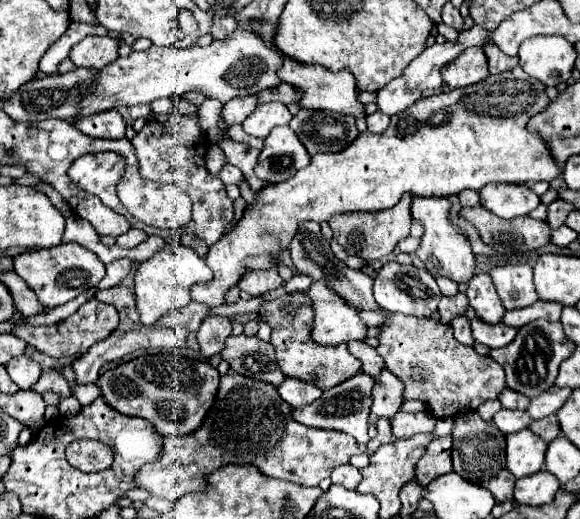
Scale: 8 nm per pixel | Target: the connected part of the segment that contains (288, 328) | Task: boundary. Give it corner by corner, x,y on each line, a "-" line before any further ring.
295,292
289,296
277,298
273,302
267,302
259,310
259,314
265,316
271,324
271,330
273,330
271,344
275,346
277,364
285,376
311,382
321,390
329,390
361,372
361,362
349,354
345,344
319,346
311,338
307,338
311,330
311,304
305,292

